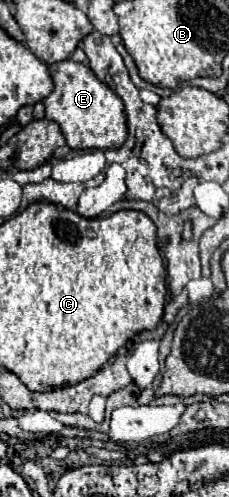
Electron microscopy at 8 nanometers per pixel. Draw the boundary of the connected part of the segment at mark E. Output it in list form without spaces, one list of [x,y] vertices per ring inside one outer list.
[[[62,60],[48,64],[48,70],[54,80],[54,90],[42,100],[46,106],[46,118],[60,124],[68,146],[74,150],[120,148],[126,140],[126,114],[122,100],[82,62]]]

